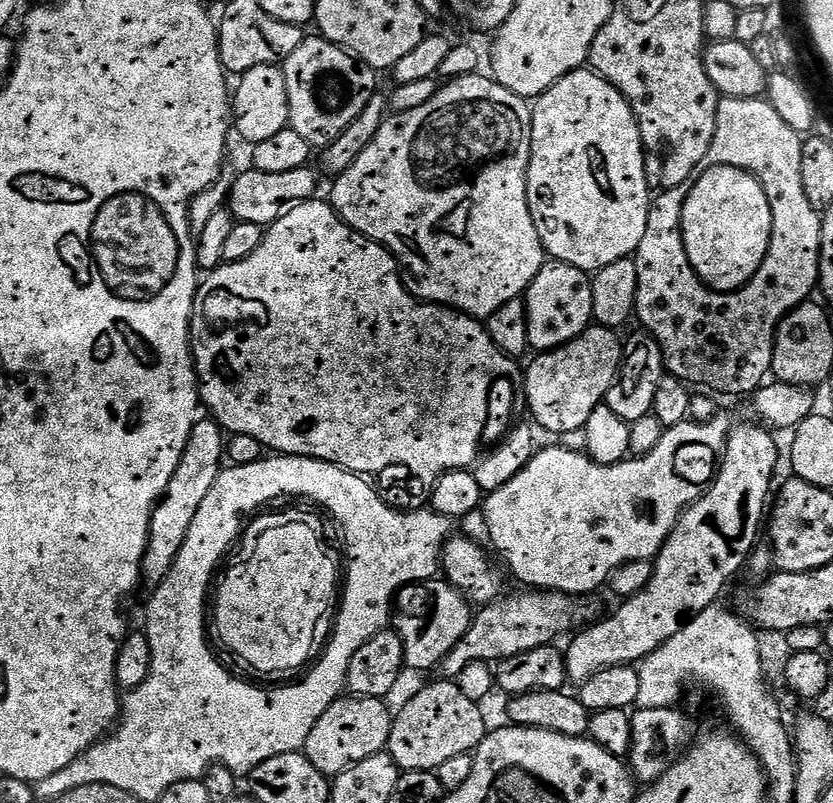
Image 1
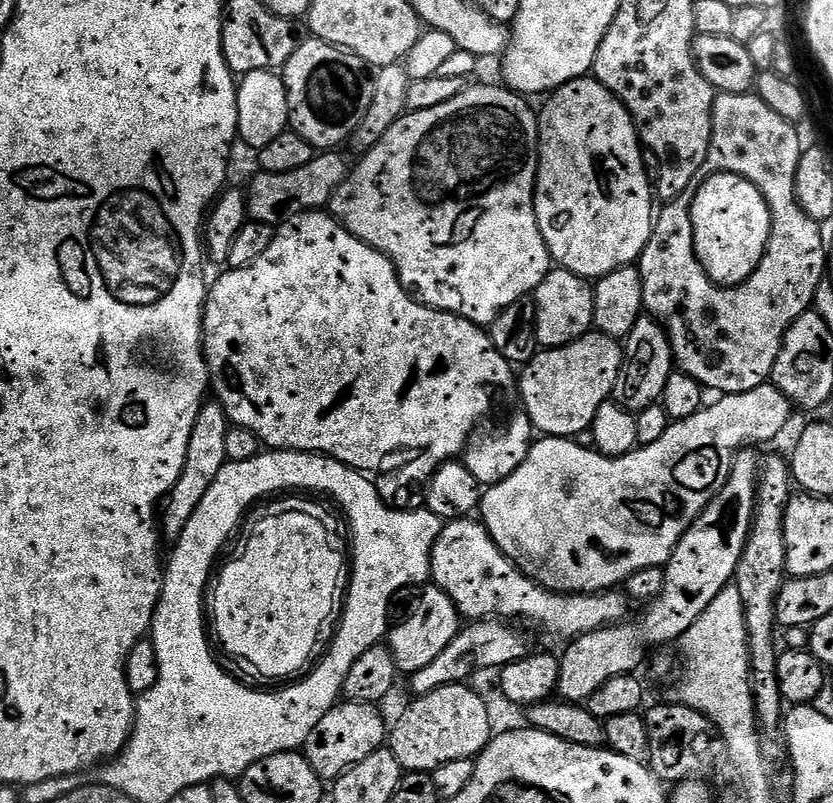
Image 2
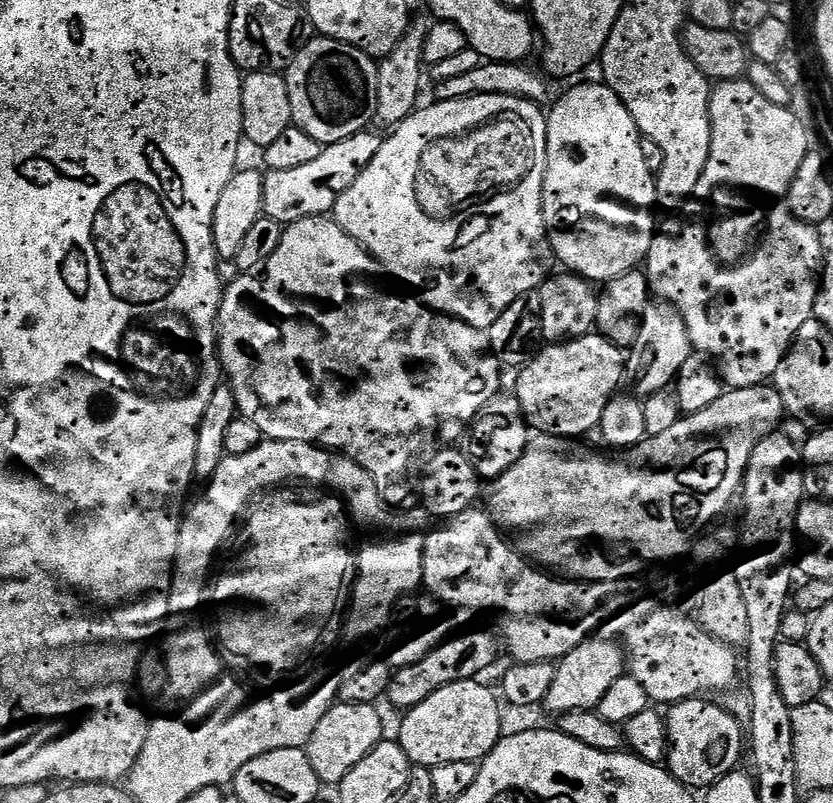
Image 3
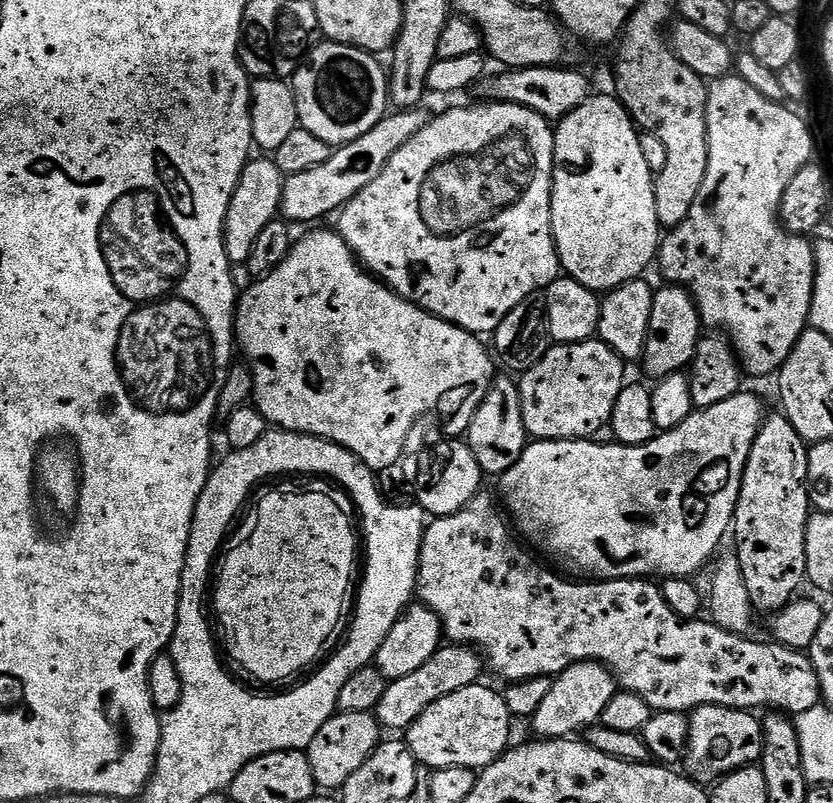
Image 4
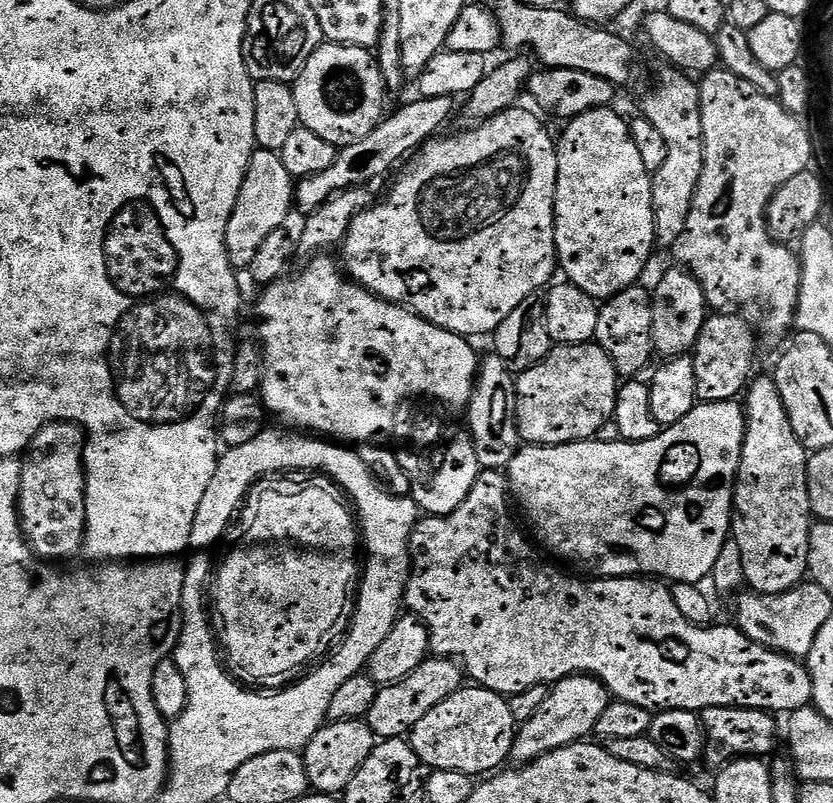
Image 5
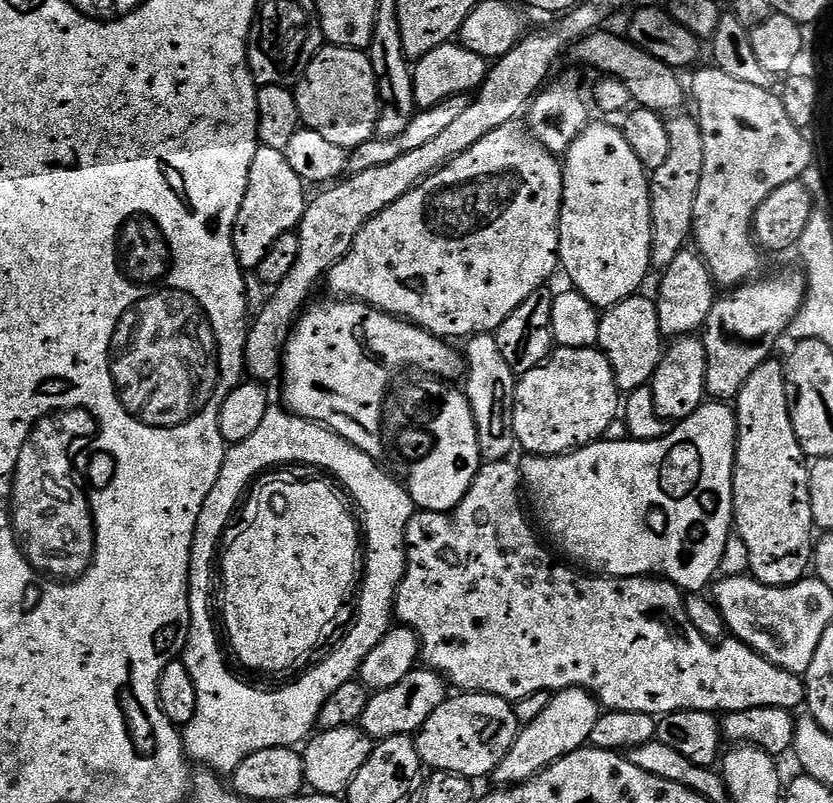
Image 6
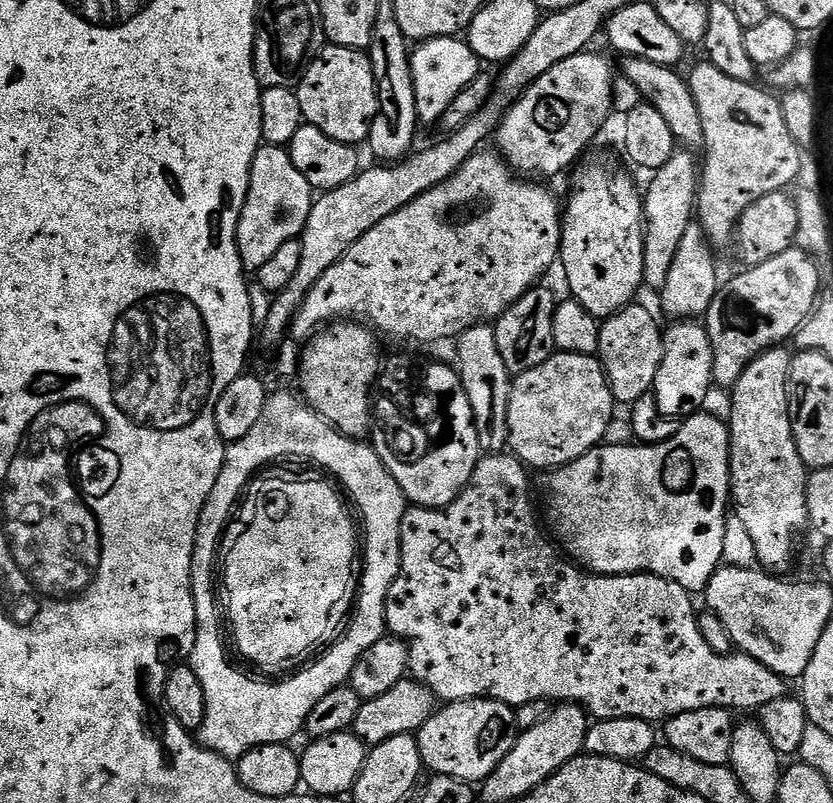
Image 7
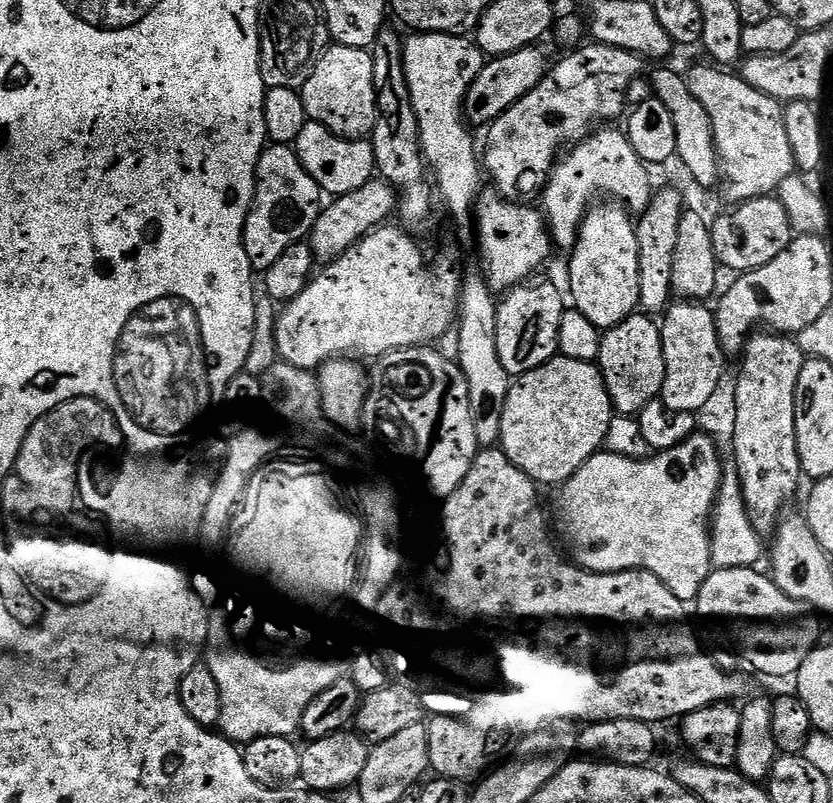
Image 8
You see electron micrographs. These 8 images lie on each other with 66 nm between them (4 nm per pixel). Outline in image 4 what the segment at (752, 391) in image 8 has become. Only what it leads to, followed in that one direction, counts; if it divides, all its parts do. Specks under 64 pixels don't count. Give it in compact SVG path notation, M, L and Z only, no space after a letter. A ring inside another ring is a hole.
M769 415L761 424L752 443L748 461L742 474L740 493L734 517L734 549L741 563L749 601L757 613L775 614L792 603L796 592L806 580L806 526L810 515L808 499L808 450L809 445L794 430L787 416Z

